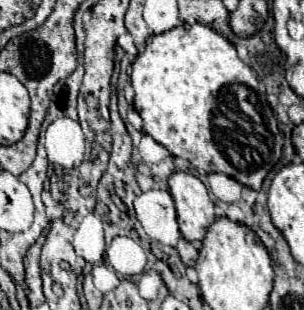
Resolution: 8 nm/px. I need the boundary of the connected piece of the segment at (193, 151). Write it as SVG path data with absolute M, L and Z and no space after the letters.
M184 23L182 27L174 27L166 33L160 33L160 35L154 35L150 37L144 53L140 53L136 57L136 61L132 63L132 75L130 75L130 83L132 83L132 89L134 89L134 109L140 113L142 117L142 131L146 135L150 135L154 141L158 141L160 145L164 145L168 149L170 155L174 157L182 157L186 161L192 163L192 167L196 167L198 171L202 173L224 173L232 179L236 179L240 185L248 187L248 189L254 189L258 191L264 177L270 173L270 169L280 161L282 157L282 143L284 143L284 137L278 129L278 121L274 117L274 111L272 107L268 105L266 101L266 93L264 89L258 85L258 79L254 75L254 71L236 55L236 47L224 39L222 35L218 35L214 29L210 29L208 25L198 25L198 23Z

